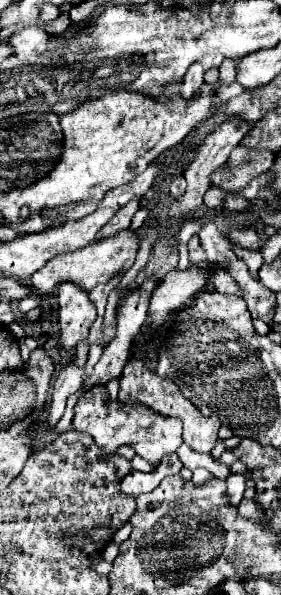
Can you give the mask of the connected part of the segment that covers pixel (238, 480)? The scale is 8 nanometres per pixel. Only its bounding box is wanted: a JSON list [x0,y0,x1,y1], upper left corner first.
[226,475,246,507]

